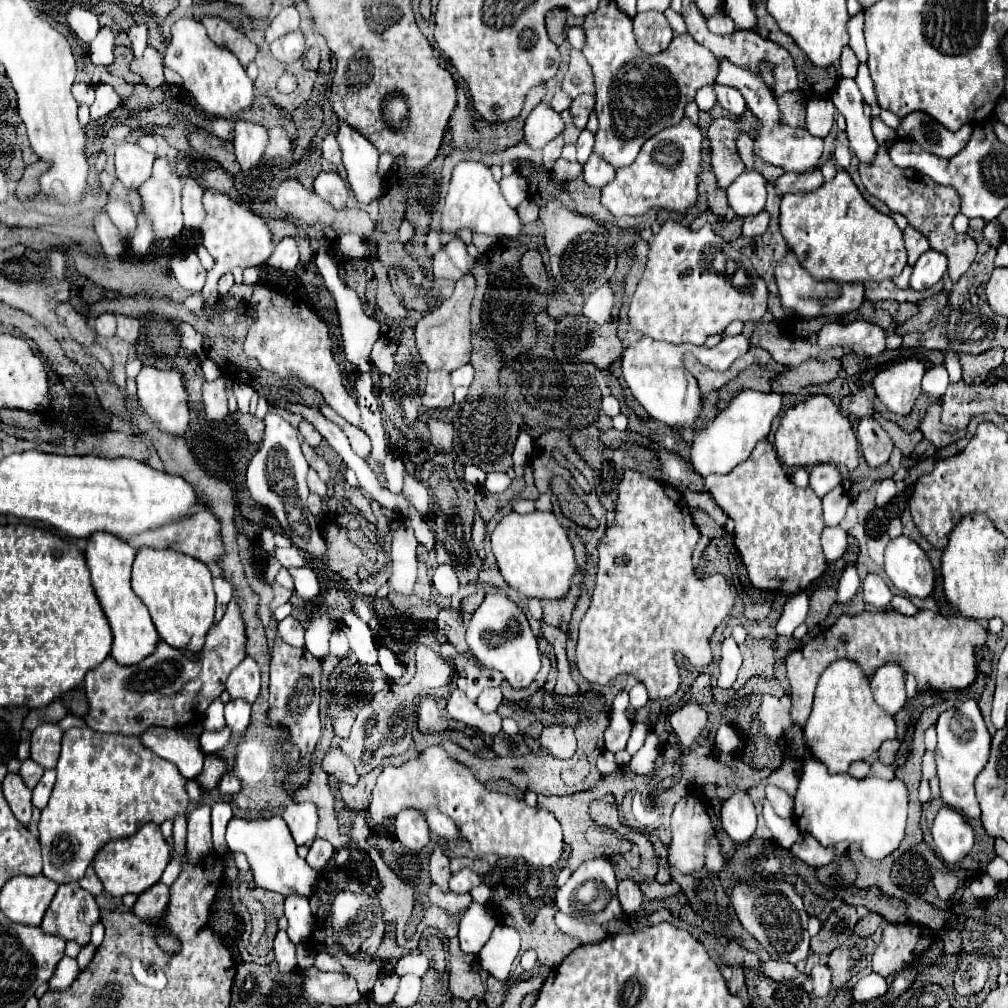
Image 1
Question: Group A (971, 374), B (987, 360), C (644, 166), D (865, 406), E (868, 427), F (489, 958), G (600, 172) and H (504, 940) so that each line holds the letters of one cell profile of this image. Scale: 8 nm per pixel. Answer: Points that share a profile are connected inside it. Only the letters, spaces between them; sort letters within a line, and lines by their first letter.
A B
C
D
E
F H
G

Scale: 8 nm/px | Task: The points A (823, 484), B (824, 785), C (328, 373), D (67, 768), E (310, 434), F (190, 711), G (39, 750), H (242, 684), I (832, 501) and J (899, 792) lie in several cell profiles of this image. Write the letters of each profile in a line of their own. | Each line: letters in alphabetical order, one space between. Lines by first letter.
A
B J
C
D
E
F
G
H
I

